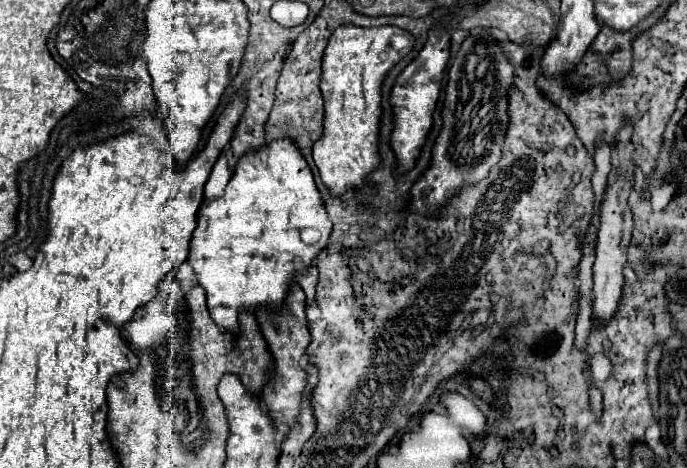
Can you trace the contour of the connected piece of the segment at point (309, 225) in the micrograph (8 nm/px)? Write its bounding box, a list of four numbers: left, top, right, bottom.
[189,140,331,334]

